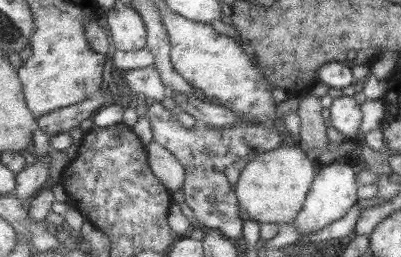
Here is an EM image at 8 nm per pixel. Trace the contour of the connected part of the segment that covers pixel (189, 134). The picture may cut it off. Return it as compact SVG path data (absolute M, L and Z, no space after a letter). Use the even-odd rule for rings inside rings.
M154 102L148 106L146 113L148 114L153 141L161 145L168 153L171 153L183 167L184 179L181 190L183 191L184 203L192 209L196 217L193 222L195 227L220 230L222 235L231 241L241 237L243 220L238 216L240 207L237 205L235 185L237 185L237 180L246 163L263 153L282 146L289 140L280 123L276 122L274 126L252 124L236 125L230 128L196 126L186 129L186 125L182 125L182 121L178 121L179 113L176 108L164 109L160 102Z

